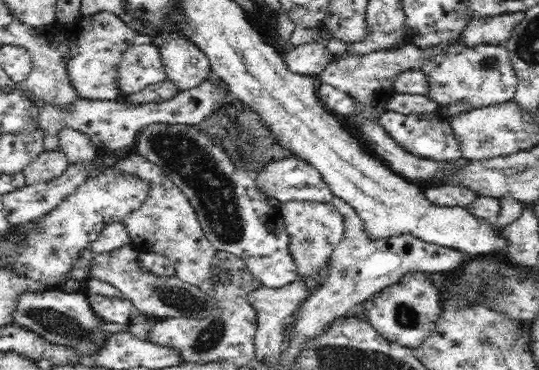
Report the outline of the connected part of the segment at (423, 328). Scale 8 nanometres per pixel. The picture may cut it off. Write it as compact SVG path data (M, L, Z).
M413 271L406 273L400 282L380 291L376 299L370 298L368 321L386 339L414 350L432 339L438 329L442 311L438 293L431 287L431 282L425 279L424 272Z

